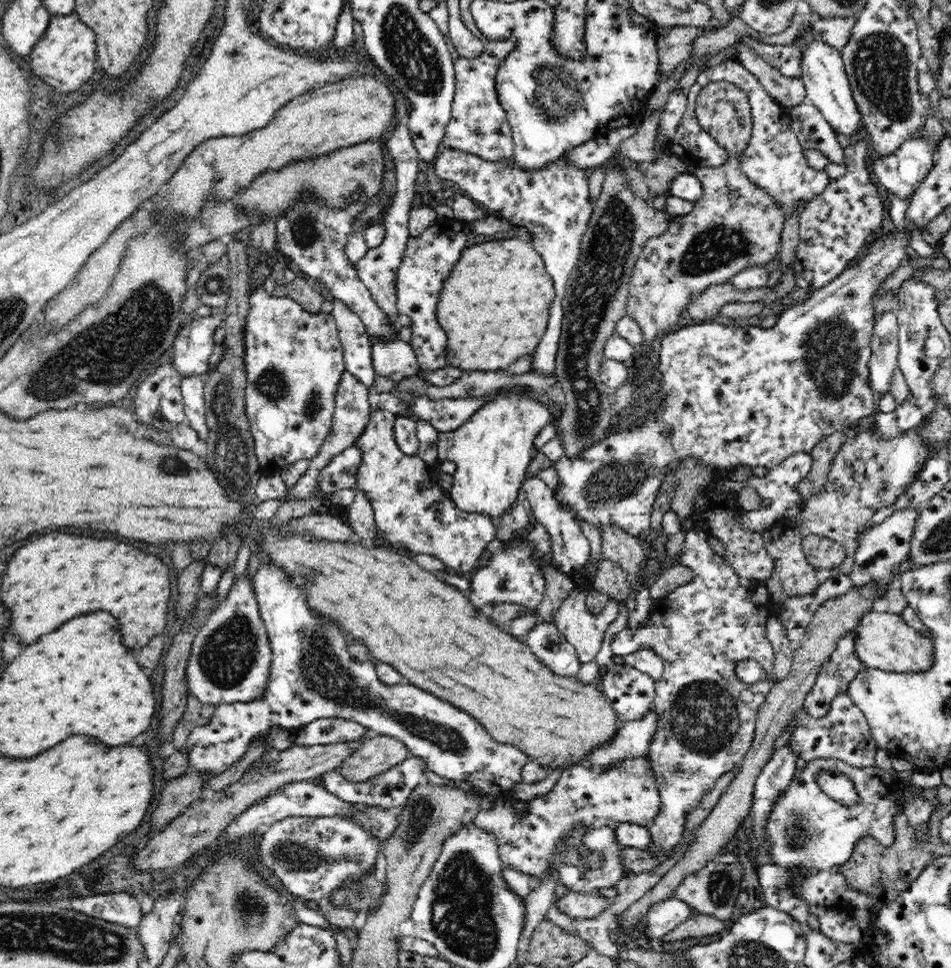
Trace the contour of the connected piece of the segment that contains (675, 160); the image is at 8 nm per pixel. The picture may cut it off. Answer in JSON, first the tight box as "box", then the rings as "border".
{"box":[632,149,687,206],"border":[[[665,149],[657,162],[654,163],[634,163],[632,167],[639,168],[644,177],[646,177],[646,185],[650,189],[650,196],[646,201],[650,201],[650,206],[656,196],[667,194],[669,184],[672,178],[676,178],[677,174],[686,173],[687,166],[675,154],[671,154]]]}

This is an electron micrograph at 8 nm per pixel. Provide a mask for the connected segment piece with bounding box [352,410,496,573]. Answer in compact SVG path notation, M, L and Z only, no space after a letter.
M372 410L372 414L372 421L365 433L352 444L362 449L358 482L354 488L364 491L368 496L373 507L377 530L392 536L392 544L388 544L386 548L407 555L410 553L426 554L436 557L444 561L446 567L453 568L458 573L465 573L476 568L478 558L487 550L490 541L495 539L496 522L483 514L460 511L449 494L440 487L436 471L430 470L425 459L417 454L408 456L400 450L394 438L395 418L398 415L386 410Z

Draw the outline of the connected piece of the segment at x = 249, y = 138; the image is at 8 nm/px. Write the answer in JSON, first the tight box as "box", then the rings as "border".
{"box":[156,77,396,215],"border":[[[374,77],[341,79],[324,88],[314,88],[282,106],[269,125],[260,130],[239,137],[209,138],[199,143],[164,184],[164,190],[156,198],[157,206],[194,215],[208,195],[232,196],[239,187],[248,187],[260,173],[278,171],[290,163],[310,160],[366,140],[380,140],[380,136],[392,132],[396,122],[394,114],[394,94]]]}

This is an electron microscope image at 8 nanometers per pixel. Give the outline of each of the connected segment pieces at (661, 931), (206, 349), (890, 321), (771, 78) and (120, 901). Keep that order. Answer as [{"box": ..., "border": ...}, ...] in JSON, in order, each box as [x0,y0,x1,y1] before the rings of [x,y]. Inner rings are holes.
[{"box":[641,897,698,940],"border":[[[676,897],[669,898],[669,900],[658,902],[658,905],[651,907],[641,933],[646,936],[647,940],[660,939],[661,936],[668,934],[673,928],[696,914],[698,913],[686,902],[681,902]]]},{"box":[173,313,224,377],"border":[[[211,313],[209,316],[186,319],[174,339],[173,366],[179,371],[180,377],[200,376],[209,374],[207,363],[216,343],[213,339],[214,329],[221,326],[224,318]]]},{"box":[869,310,899,396],"border":[[[893,310],[876,318],[870,342],[872,357],[869,364],[869,384],[874,392],[882,396],[890,394],[892,374],[898,368],[899,339],[896,330],[897,316]]]},{"box":[734,42,807,109],"border":[[[737,42],[734,45],[736,60],[740,61],[746,70],[758,77],[764,90],[785,109],[793,109],[800,103],[807,102],[805,84],[800,76],[786,77],[771,67],[762,57],[752,52],[745,44]]]},{"box":[69,892,144,929],"border":[[[126,892],[100,893],[96,896],[72,898],[69,908],[91,918],[122,923],[122,926],[133,927],[134,929],[138,929],[144,916],[141,904],[136,902],[136,898],[132,894],[126,894]]]}]

